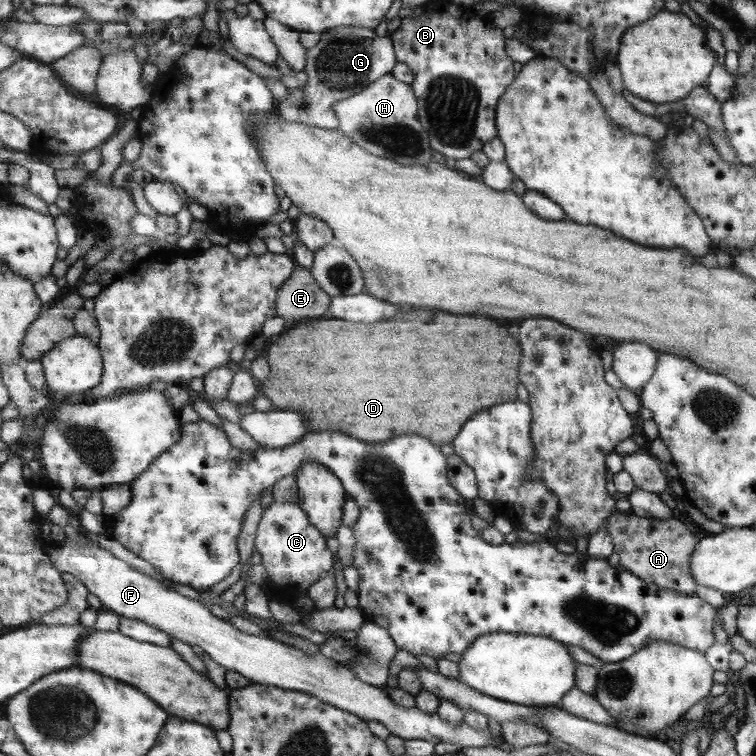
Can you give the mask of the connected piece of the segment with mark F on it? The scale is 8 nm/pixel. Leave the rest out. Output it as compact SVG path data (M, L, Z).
M83 534L89 544L79 544L66 538L64 543L50 545L49 553L54 568L64 574L72 574L83 582L94 596L98 596L102 609L115 612L120 617L144 621L192 647L198 645L226 671L237 672L253 683L316 696L322 702L331 703L350 714L382 722L392 735L405 740L426 740L435 745L450 742L461 748L482 748L496 747L498 738L502 739L502 734L494 735L488 726L478 730L466 722L452 725L437 712L428 713L416 705L402 707L392 701L386 689L364 682L348 666L340 665L320 652L311 655L270 637L238 631L230 620L214 616L200 601L190 599L160 581L140 574L126 562L115 558L110 551L100 547L93 535Z

